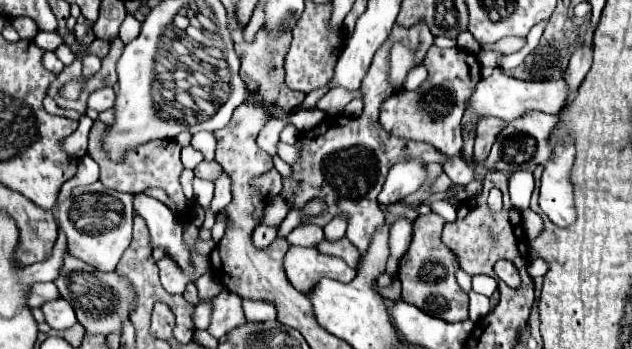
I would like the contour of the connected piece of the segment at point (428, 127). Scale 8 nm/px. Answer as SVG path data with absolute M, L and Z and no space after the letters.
M431 46L423 60L429 76L417 90L399 90L381 104L379 124L401 140L427 142L443 156L443 172L455 186L467 186L473 180L473 168L461 156L461 118L465 112L465 100L473 94L475 84L481 80L481 64L475 54L461 48L437 48Z

